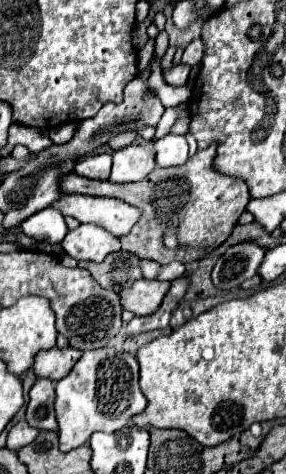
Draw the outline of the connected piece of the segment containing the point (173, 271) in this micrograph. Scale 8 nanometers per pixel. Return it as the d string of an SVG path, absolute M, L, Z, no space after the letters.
M174 261L174 263L168 263L168 265L162 265L162 267L160 267L158 279L162 279L162 281L174 281L174 279L182 277L184 273L186 273L186 267L184 267L184 263L178 263L178 261Z

